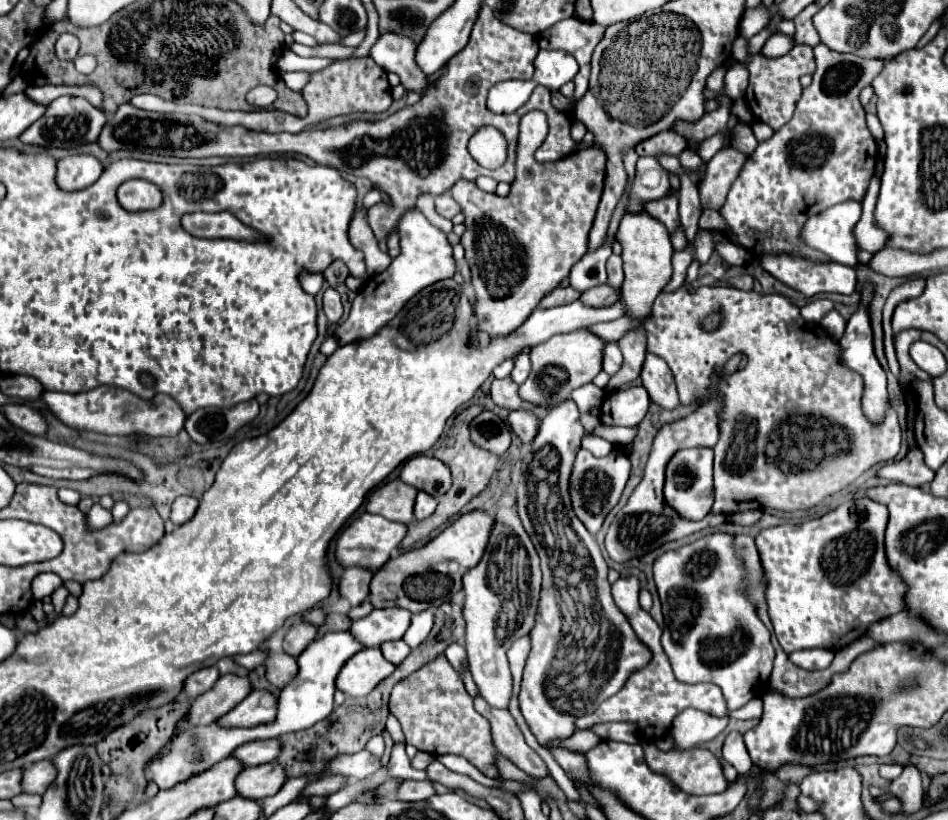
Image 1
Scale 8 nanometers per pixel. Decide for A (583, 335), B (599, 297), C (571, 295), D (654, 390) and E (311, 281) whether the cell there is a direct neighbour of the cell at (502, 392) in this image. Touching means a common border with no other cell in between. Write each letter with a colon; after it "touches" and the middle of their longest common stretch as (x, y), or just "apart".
A: touches (526, 400)
B: apart
C: apart
D: apart
E: apart

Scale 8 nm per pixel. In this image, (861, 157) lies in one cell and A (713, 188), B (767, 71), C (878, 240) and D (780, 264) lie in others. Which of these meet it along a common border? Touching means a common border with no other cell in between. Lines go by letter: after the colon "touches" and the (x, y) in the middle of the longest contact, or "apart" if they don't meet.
A: touches (733, 183)
B: touches (793, 111)
C: touches (867, 189)
D: touches (795, 256)

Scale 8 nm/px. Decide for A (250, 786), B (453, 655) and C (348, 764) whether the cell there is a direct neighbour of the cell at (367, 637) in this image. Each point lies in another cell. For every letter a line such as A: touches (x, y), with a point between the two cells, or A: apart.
A: apart
B: apart
C: apart

